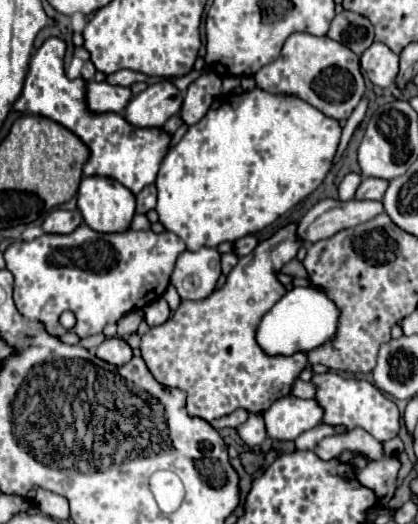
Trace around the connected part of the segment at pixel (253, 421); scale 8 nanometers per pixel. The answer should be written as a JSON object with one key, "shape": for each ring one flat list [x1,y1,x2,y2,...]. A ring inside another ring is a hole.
{"shape":[[249,414,247,422,243,422,241,426,237,426,237,434,251,448,257,446,257,444,261,444,263,438,265,438,265,422,263,422,263,416,261,414]]}

